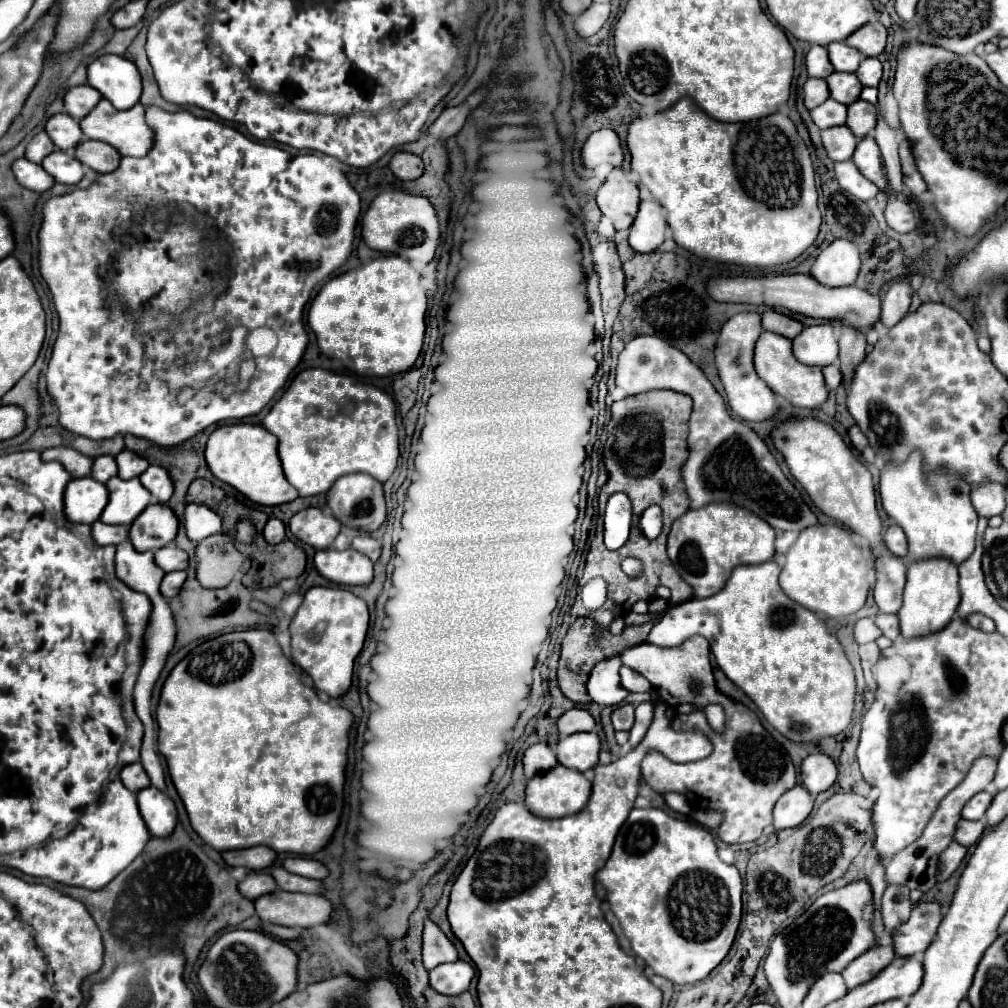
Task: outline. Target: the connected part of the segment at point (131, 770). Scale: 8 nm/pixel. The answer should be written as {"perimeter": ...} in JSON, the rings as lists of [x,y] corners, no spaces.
{"perimeter":[[[134,762],[130,766],[126,766],[122,772],[120,772],[120,778],[124,782],[124,786],[130,790],[130,792],[140,792],[142,788],[148,788],[150,786],[150,780],[148,780],[148,774],[144,772],[142,764],[140,762]]]}

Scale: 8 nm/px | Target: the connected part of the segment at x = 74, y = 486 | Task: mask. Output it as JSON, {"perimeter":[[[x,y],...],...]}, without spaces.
{"perimeter":[[[74,478],[68,482],[68,488],[64,492],[64,510],[68,520],[92,524],[100,518],[100,512],[108,504],[108,488],[88,478]]]}

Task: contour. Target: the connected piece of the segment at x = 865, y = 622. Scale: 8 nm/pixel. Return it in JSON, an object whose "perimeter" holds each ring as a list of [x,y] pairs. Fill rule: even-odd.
{"perimeter":[[[862,618],[860,624],[854,626],[854,634],[856,634],[856,640],[860,644],[866,644],[866,642],[872,642],[872,640],[878,640],[882,636],[882,632],[878,630],[878,626],[874,624],[872,618]]]}

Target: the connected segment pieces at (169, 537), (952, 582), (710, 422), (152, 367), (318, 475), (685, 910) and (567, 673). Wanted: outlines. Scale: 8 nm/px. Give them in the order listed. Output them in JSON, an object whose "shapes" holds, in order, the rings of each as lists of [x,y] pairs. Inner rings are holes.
{"shapes":[[[[150,504],[130,526],[130,540],[136,550],[158,550],[172,542],[178,532],[178,518],[168,504]]],[[[930,560],[928,564],[912,562],[906,574],[904,604],[898,610],[902,638],[910,640],[916,636],[928,636],[944,630],[952,622],[958,604],[960,604],[960,590],[958,590],[956,564],[948,564],[948,560]]],[[[636,336],[620,352],[616,386],[620,386],[626,394],[668,388],[688,394],[694,400],[688,434],[690,456],[682,468],[690,508],[702,508],[708,502],[734,502],[764,518],[772,528],[794,532],[818,522],[812,508],[784,476],[766,442],[750,426],[728,414],[722,396],[684,352],[656,336]]],[[[146,108],[146,122],[154,128],[156,140],[154,140],[154,148],[144,158],[122,158],[120,166],[114,172],[100,174],[90,188],[74,190],[64,196],[50,198],[44,204],[44,222],[40,228],[40,272],[52,292],[52,298],[54,298],[54,304],[56,304],[56,310],[60,316],[60,330],[58,330],[58,338],[52,348],[52,358],[48,362],[46,380],[48,380],[48,392],[52,394],[52,398],[60,410],[60,424],[64,428],[68,428],[70,432],[92,438],[92,440],[104,440],[104,438],[112,438],[116,434],[132,434],[132,436],[148,438],[148,440],[156,442],[158,446],[176,446],[176,444],[192,438],[206,426],[216,424],[220,420],[238,420],[238,418],[258,414],[274,398],[274,394],[286,384],[290,372],[298,366],[298,362],[306,350],[306,344],[308,344],[308,334],[306,334],[304,322],[302,322],[304,306],[310,300],[314,286],[318,282],[324,282],[330,276],[330,272],[340,268],[352,252],[354,228],[356,228],[358,214],[360,214],[360,196],[350,186],[346,174],[342,170],[338,170],[336,166],[332,166],[332,163],[336,163],[332,162],[335,160],[323,153],[300,151],[298,156],[292,158],[290,152],[275,144],[248,138],[222,122],[196,118],[190,112],[170,114],[170,112],[160,112],[158,108]],[[165,204],[176,204],[179,211],[181,208],[183,211],[186,208],[192,208],[194,212],[200,212],[205,216],[206,229],[210,230],[215,227],[220,238],[229,243],[224,262],[230,266],[232,272],[228,278],[228,288],[220,296],[216,296],[210,312],[202,312],[196,320],[184,323],[183,327],[181,323],[177,323],[174,327],[174,321],[172,321],[166,330],[158,332],[154,337],[154,334],[138,332],[140,330],[138,322],[132,318],[132,314],[120,302],[110,304],[110,310],[108,310],[110,288],[104,284],[104,276],[120,247],[120,240],[112,237],[113,228],[116,226],[116,220],[120,218],[120,214],[122,212],[130,214],[135,206],[164,209]],[[190,389],[195,392],[191,398]]],[[[324,368],[302,370],[286,388],[282,398],[264,416],[262,426],[272,432],[280,446],[280,460],[288,482],[300,492],[300,496],[314,496],[328,492],[332,484],[352,472],[364,472],[380,482],[386,482],[398,462],[398,426],[394,400],[380,388],[360,382],[348,374],[336,374]]],[[[634,808],[630,812],[628,820],[624,822],[624,826],[620,828],[618,836],[616,836],[616,842],[614,842],[614,848],[612,848],[612,854],[610,854],[606,866],[596,874],[596,878],[606,886],[610,908],[616,914],[616,918],[618,918],[618,922],[622,926],[624,936],[630,940],[634,954],[640,956],[640,958],[644,958],[644,962],[658,976],[664,976],[664,978],[672,980],[674,984],[692,984],[692,982],[704,980],[722,962],[722,958],[728,954],[728,950],[730,950],[730,946],[734,942],[738,924],[740,924],[740,916],[742,916],[742,878],[740,878],[740,874],[738,874],[738,870],[734,866],[724,864],[718,858],[714,838],[712,838],[712,834],[706,828],[692,826],[692,824],[688,824],[684,820],[676,820],[670,814],[666,814],[664,810],[660,810],[660,808],[642,808],[642,810]]],[[[576,618],[576,622],[570,626],[568,634],[562,640],[562,652],[560,652],[560,662],[558,662],[558,688],[562,694],[578,704],[590,702],[590,696],[586,692],[586,680],[590,676],[590,670],[600,662],[608,660],[612,656],[622,654],[626,648],[638,646],[646,642],[646,636],[650,632],[652,624],[642,624],[642,626],[626,626],[620,636],[612,636],[608,630],[604,634],[599,633],[597,624],[590,618]]]]}

